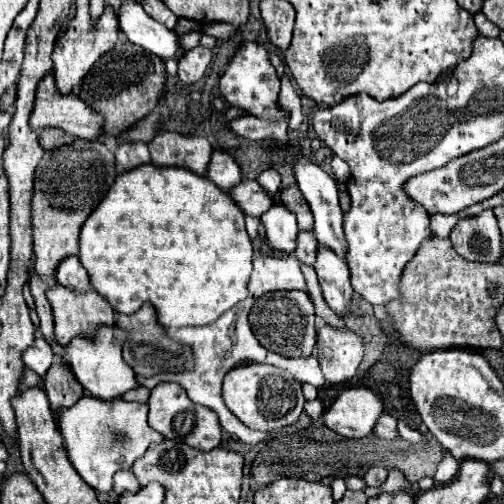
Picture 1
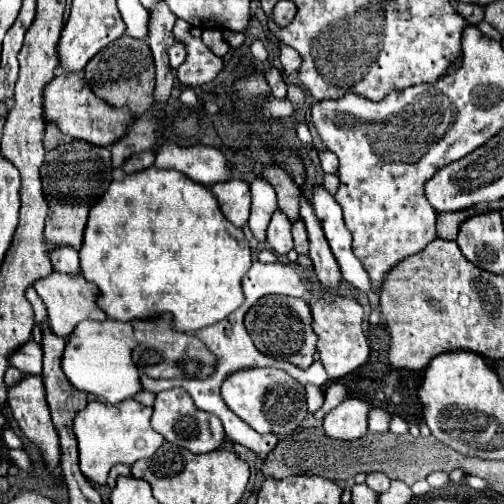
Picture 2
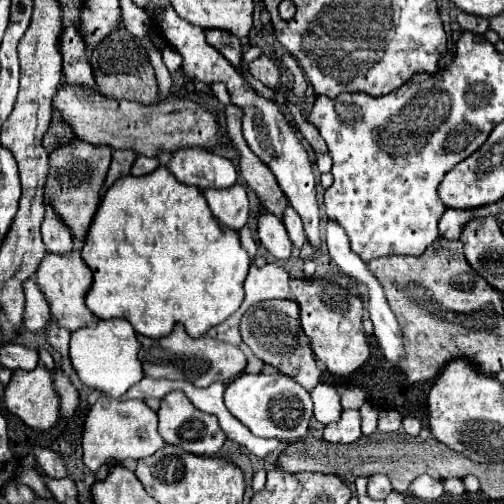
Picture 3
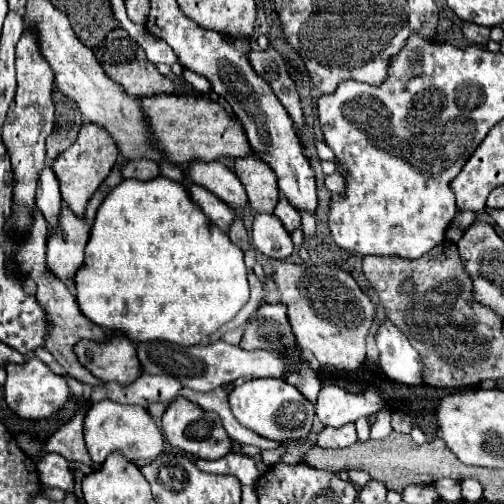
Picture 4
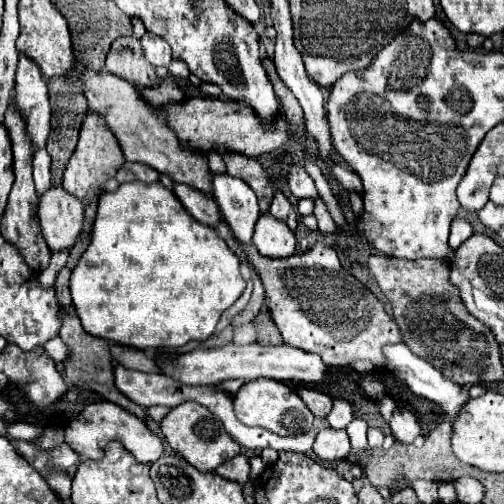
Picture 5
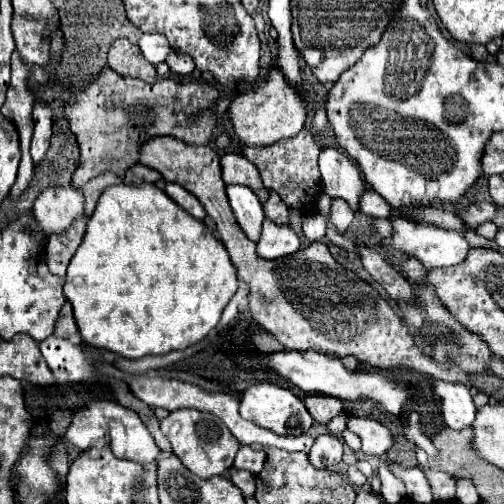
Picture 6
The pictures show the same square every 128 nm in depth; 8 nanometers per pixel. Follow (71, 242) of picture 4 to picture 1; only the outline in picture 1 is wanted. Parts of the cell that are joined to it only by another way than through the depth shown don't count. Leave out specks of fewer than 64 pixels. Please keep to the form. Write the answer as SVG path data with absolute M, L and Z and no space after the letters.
M54 284L48 288L48 300L54 314L54 340L58 344L68 346L70 340L76 336L92 338L100 326L114 326L114 310L96 290L88 290L86 294L76 294L60 284Z

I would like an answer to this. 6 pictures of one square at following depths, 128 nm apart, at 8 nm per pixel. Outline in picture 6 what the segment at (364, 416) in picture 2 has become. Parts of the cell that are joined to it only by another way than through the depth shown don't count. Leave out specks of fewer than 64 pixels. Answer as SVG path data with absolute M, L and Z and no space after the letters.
M322 434L314 440L310 460L316 468L332 468L342 460L342 454L344 454L344 442L338 436Z

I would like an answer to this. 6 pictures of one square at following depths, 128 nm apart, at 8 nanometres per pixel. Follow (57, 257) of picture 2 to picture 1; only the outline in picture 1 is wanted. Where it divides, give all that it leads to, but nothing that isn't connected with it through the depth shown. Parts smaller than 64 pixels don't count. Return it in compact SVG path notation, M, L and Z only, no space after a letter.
M68 256L56 268L56 280L62 286L72 288L74 292L88 292L90 290L90 276L86 268L80 264L78 256Z

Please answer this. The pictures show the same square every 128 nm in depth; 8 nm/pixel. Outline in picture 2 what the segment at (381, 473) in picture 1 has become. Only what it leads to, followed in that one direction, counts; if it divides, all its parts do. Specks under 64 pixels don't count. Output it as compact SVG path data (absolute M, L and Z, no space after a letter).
M372 472L372 474L368 474L368 478L366 478L366 484L374 490L374 492L386 492L388 488L390 488L390 480L388 480L388 476L384 476L384 474L380 474L380 472Z

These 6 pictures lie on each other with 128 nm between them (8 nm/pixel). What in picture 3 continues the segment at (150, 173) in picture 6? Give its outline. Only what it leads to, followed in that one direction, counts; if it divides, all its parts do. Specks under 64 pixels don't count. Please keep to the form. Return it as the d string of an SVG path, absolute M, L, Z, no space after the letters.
M138 156L136 162L132 164L132 176L144 176L150 174L158 168L158 160L156 158L148 158L148 156Z

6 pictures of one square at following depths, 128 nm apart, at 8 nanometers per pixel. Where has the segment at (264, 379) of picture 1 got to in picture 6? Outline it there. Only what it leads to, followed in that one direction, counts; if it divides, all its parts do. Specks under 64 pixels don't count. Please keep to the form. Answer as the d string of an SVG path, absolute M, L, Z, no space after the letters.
M254 384L248 390L244 390L240 398L240 416L282 436L304 434L312 426L312 416L308 414L304 402L290 390L280 388L276 384Z

